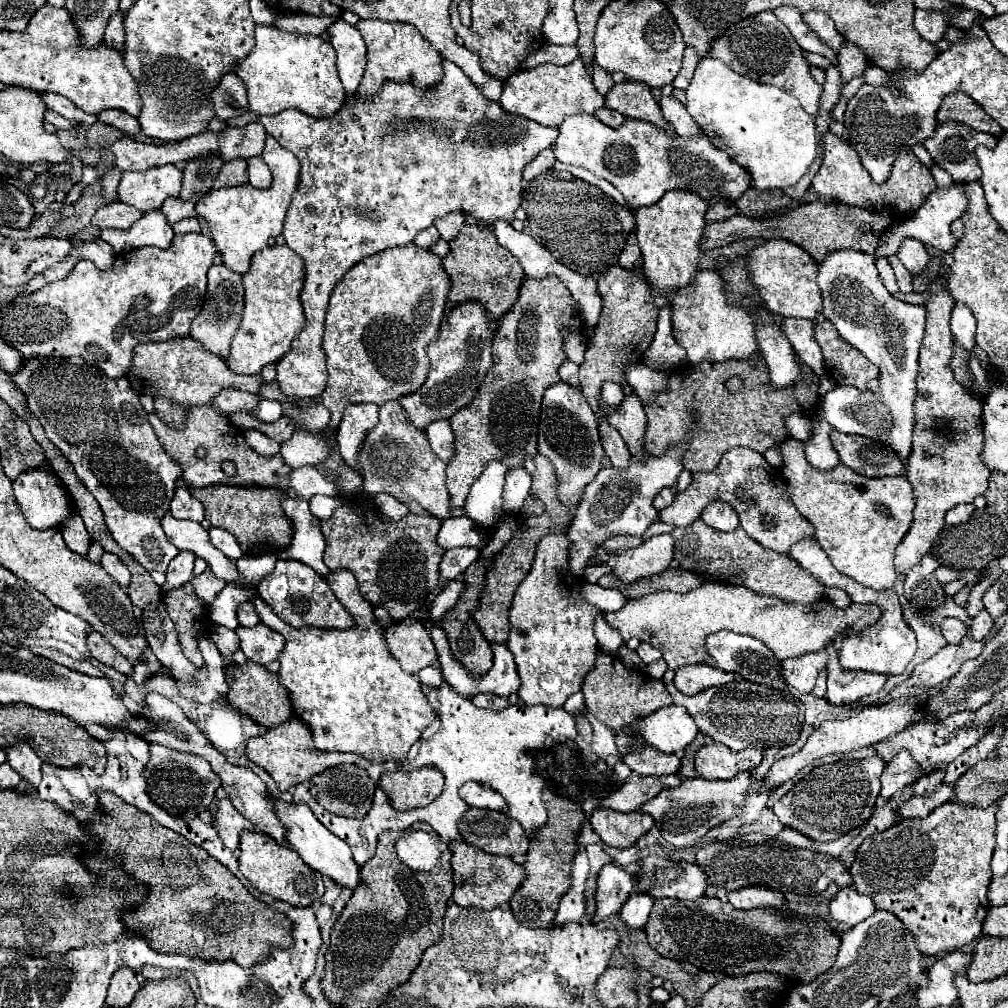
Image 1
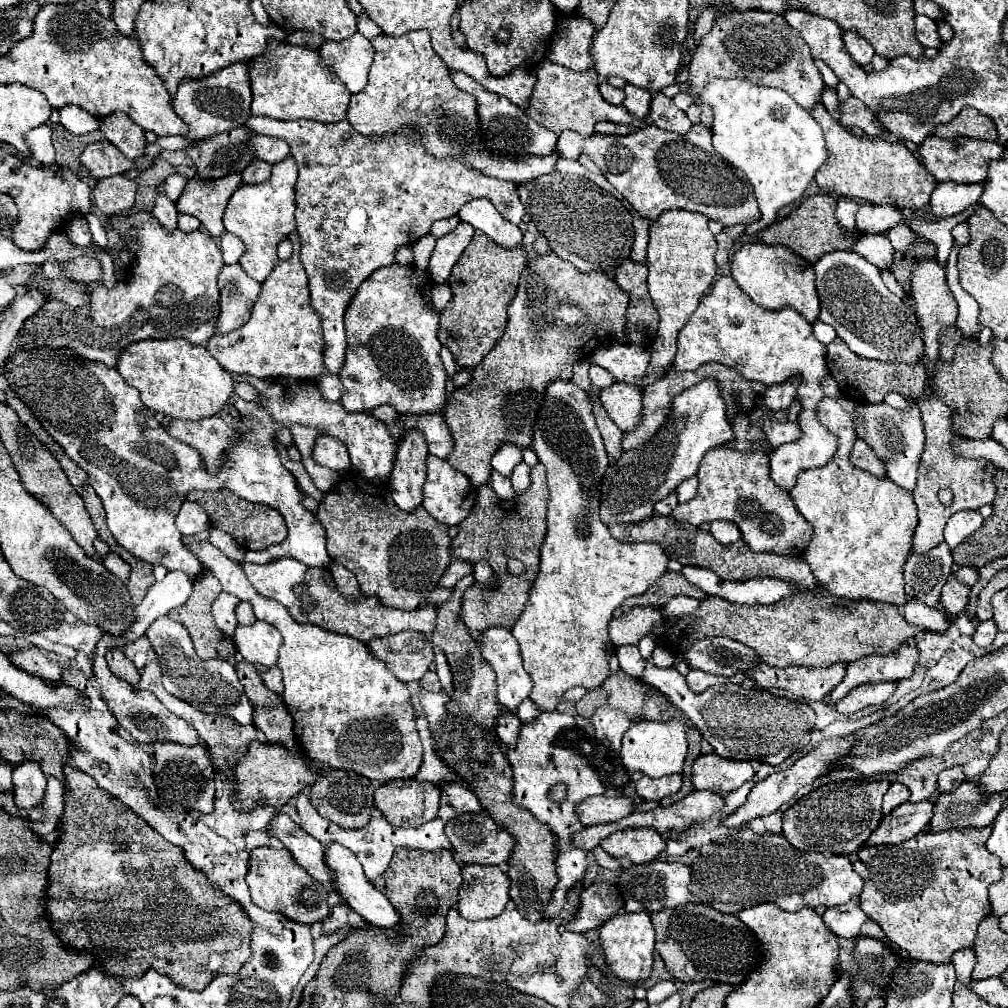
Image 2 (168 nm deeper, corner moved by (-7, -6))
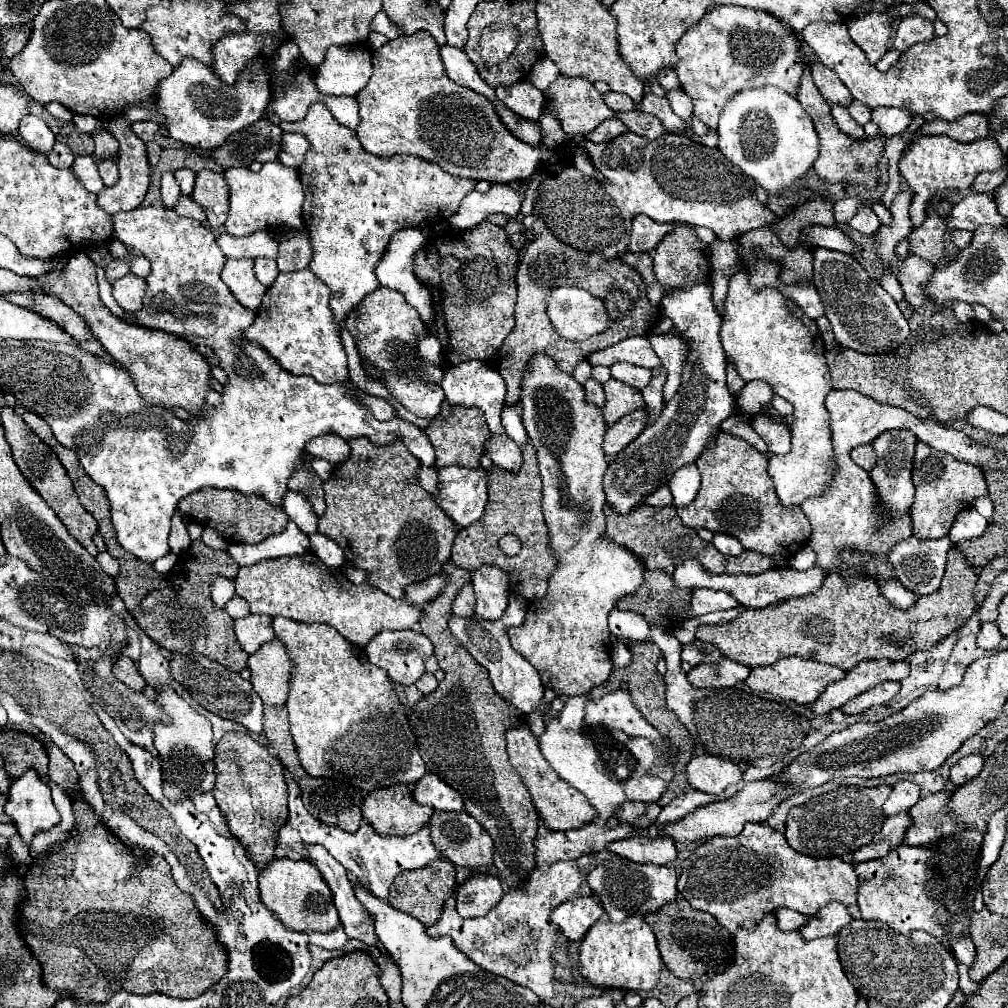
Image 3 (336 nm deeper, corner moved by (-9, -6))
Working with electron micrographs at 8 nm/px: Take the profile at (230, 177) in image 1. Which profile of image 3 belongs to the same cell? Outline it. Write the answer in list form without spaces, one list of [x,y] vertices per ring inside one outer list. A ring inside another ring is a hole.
[[[211,170],[197,172],[191,198],[205,210],[207,222],[213,230],[219,230],[225,224],[229,212],[229,184],[223,174]]]

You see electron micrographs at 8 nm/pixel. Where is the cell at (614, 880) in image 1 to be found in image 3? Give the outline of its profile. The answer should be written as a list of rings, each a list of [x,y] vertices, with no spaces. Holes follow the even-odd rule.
[[[575,896],[551,912],[551,920],[559,924],[569,940],[583,938],[583,934],[587,934],[587,930],[603,916],[605,910],[593,896]]]

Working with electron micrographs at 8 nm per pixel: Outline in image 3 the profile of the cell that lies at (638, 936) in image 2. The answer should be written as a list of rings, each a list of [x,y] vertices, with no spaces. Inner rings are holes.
[[[631,916],[619,924],[607,920],[591,926],[579,946],[579,962],[583,978],[587,978],[593,986],[625,990],[653,990],[663,968],[655,934],[641,916]]]

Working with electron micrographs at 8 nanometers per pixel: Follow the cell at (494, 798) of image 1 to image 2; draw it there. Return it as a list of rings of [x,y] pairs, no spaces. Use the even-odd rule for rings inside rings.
[[[447,782],[447,784],[439,784],[441,794],[447,796],[449,804],[457,810],[457,812],[481,812],[481,804],[477,800],[477,796],[467,790],[463,784],[459,782]]]

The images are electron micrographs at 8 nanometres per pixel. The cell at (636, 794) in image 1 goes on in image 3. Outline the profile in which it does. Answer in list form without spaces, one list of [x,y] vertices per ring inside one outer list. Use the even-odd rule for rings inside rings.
[[[525,724],[513,726],[505,732],[505,738],[507,738],[509,762],[513,764],[517,774],[523,778],[525,786],[529,788],[533,804],[539,810],[539,816],[541,816],[541,820],[545,822],[547,828],[565,832],[565,830],[571,830],[571,828],[585,826],[585,824],[593,822],[599,816],[599,812],[589,804],[589,800],[579,790],[571,788],[567,782],[563,782],[555,774],[555,770],[551,770],[547,760],[541,756],[539,746],[537,746],[537,738],[531,734],[529,726],[525,726]]]

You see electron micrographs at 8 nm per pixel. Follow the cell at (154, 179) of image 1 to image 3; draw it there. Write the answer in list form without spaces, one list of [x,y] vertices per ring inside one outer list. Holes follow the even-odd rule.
[[[187,168],[177,170],[177,172],[175,172],[175,180],[177,180],[179,186],[181,186],[181,194],[189,196],[191,190],[193,190],[193,184],[195,184],[195,172],[191,172],[191,170],[187,170]]]

